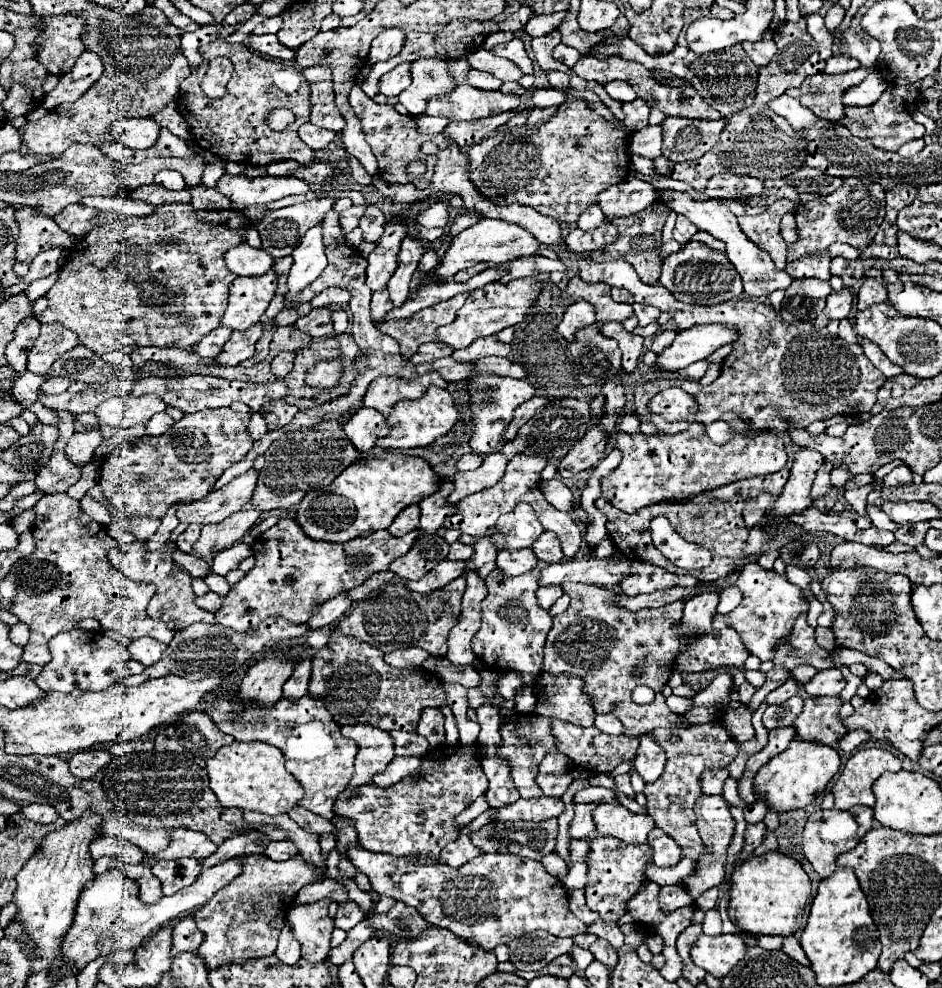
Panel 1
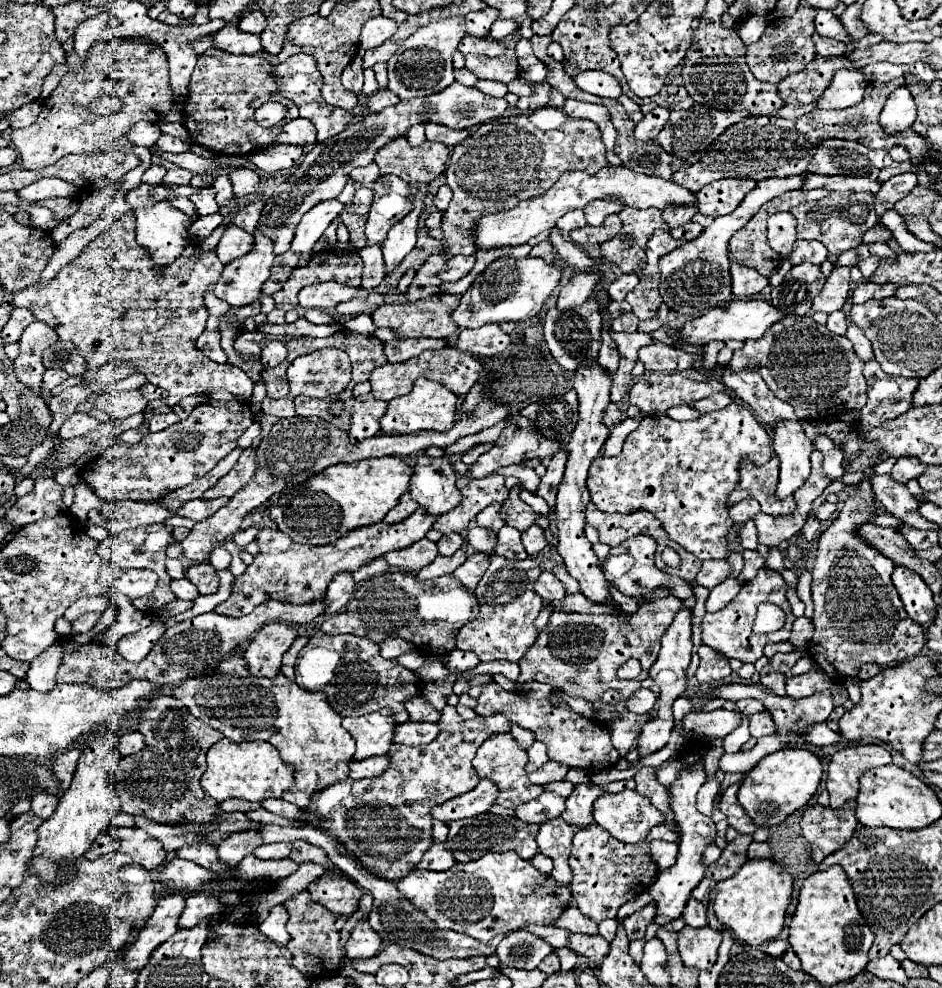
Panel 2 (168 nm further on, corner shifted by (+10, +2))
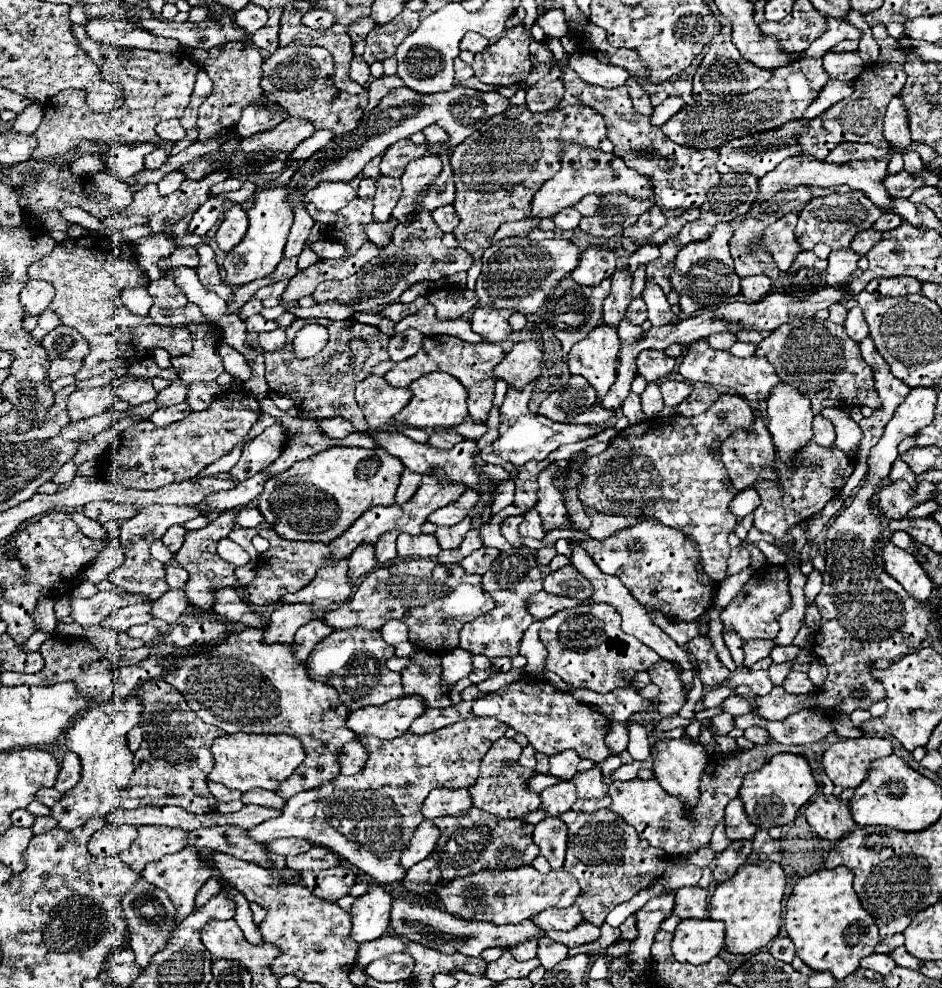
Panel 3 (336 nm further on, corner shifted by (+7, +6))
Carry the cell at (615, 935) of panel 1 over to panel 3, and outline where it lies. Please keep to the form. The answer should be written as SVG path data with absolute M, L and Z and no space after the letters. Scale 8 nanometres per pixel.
M571 905L567 909L549 907L549 909L541 911L539 915L535 915L533 921L545 931L551 931L551 929L571 931L575 925L579 925L579 921L583 921L583 915L579 913L579 905Z

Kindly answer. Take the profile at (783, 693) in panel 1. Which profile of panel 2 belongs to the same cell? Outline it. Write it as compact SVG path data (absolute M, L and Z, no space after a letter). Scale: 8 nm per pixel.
M742 699L742 701L736 701L734 711L738 711L740 715L754 715L754 713L762 713L764 707L756 699Z

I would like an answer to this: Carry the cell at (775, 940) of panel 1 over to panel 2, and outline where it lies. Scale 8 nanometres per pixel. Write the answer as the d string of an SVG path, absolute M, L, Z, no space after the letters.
M774 939L774 941L770 941L770 943L764 947L764 951L766 951L768 955L772 955L772 957L782 957L782 955L786 953L786 949L788 949L788 941L780 941L780 939Z

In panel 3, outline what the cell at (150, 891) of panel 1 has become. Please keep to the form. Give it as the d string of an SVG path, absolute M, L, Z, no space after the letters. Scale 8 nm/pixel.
M143 877L133 885L133 889L123 897L121 901L121 907L123 907L123 917L127 921L127 929L131 933L131 949L135 953L135 961L141 969L147 967L149 959L159 951L163 949L163 945L167 943L175 923L173 923L173 915L175 915L175 909L171 907L171 901L167 897L167 893L155 889L155 885L143 881Z

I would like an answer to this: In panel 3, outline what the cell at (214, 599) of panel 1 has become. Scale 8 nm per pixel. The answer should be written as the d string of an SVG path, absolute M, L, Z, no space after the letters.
M167 565L167 583L169 587L177 587L177 589L183 589L187 585L187 579L189 579L189 573L179 567L179 565Z

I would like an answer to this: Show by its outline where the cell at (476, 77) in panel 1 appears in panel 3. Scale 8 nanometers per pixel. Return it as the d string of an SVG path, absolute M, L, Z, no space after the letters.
M455 59L455 81L463 83L469 77L473 77L473 69L467 63L463 63L461 59Z

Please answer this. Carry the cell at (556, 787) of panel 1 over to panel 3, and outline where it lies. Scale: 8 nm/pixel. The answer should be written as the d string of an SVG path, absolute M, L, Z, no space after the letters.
M575 751L557 753L551 757L549 773L559 779L571 779L577 773L577 763L579 763L579 755Z

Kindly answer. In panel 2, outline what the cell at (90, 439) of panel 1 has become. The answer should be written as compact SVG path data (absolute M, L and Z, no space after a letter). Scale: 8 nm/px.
M76 411L76 413L72 413L72 415L64 421L64 425L62 425L62 429L60 429L60 437L62 437L62 439L80 437L80 435L84 435L84 433L96 429L96 425L98 425L98 419L96 419L96 417L92 417L92 415L88 415L88 413Z

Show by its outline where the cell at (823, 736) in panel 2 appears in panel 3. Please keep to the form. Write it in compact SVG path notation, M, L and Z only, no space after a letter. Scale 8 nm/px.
M801 709L797 713L791 713L783 721L765 721L757 713L749 713L741 717L733 717L733 723L737 729L761 725L769 729L771 737L783 745L815 743L833 733L831 717L821 711L813 711L813 709Z

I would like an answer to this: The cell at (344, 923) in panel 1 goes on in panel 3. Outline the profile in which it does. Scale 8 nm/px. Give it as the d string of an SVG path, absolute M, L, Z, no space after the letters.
M337 865L323 871L307 871L301 873L301 877L303 885L307 885L307 889L311 889L315 897L325 901L339 901L341 897L349 895L349 889L355 885L357 879L355 873L345 865Z

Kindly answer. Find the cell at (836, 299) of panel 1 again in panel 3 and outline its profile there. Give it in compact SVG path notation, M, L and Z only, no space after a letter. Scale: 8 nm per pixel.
M843 249L843 251L833 251L827 261L829 261L827 287L841 287L849 281L853 271L857 271L859 257L851 249Z

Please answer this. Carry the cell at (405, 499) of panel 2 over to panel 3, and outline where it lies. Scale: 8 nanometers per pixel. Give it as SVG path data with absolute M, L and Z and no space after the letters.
M409 469L403 471L403 475L401 475L401 485L399 485L397 497L395 497L395 499L397 499L397 505L407 503L407 501L417 493L419 481L421 481L421 477L419 477L417 473L411 473Z

